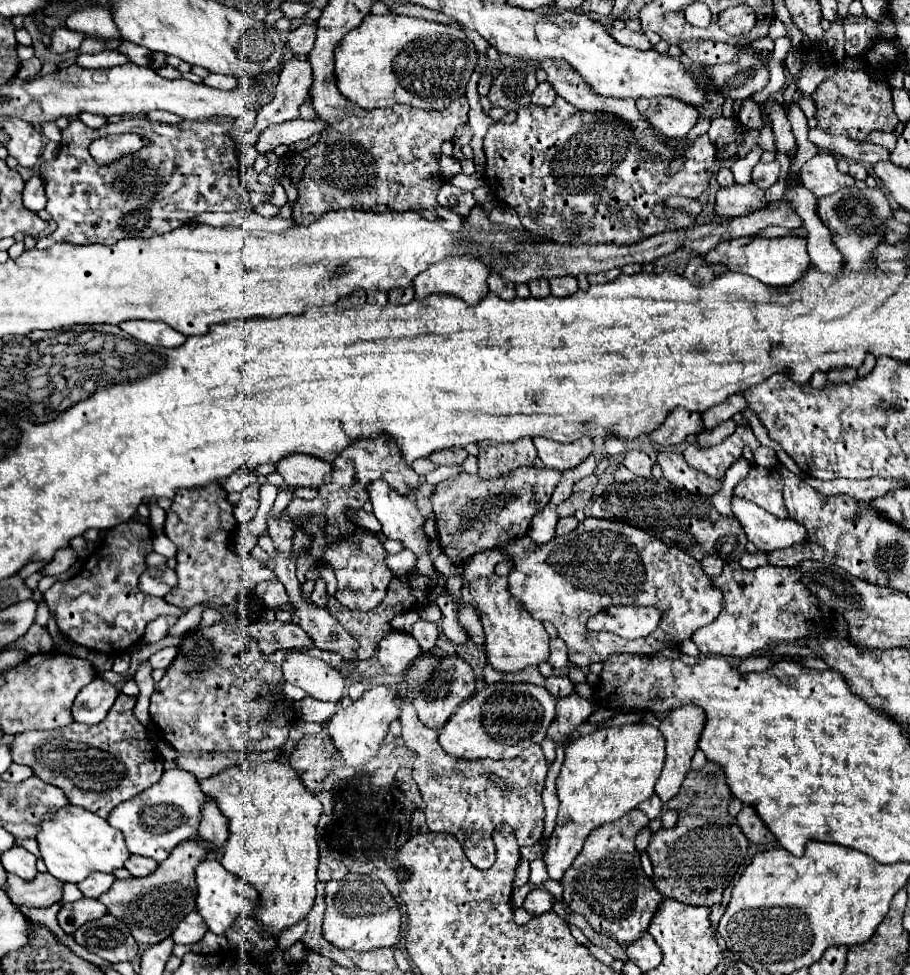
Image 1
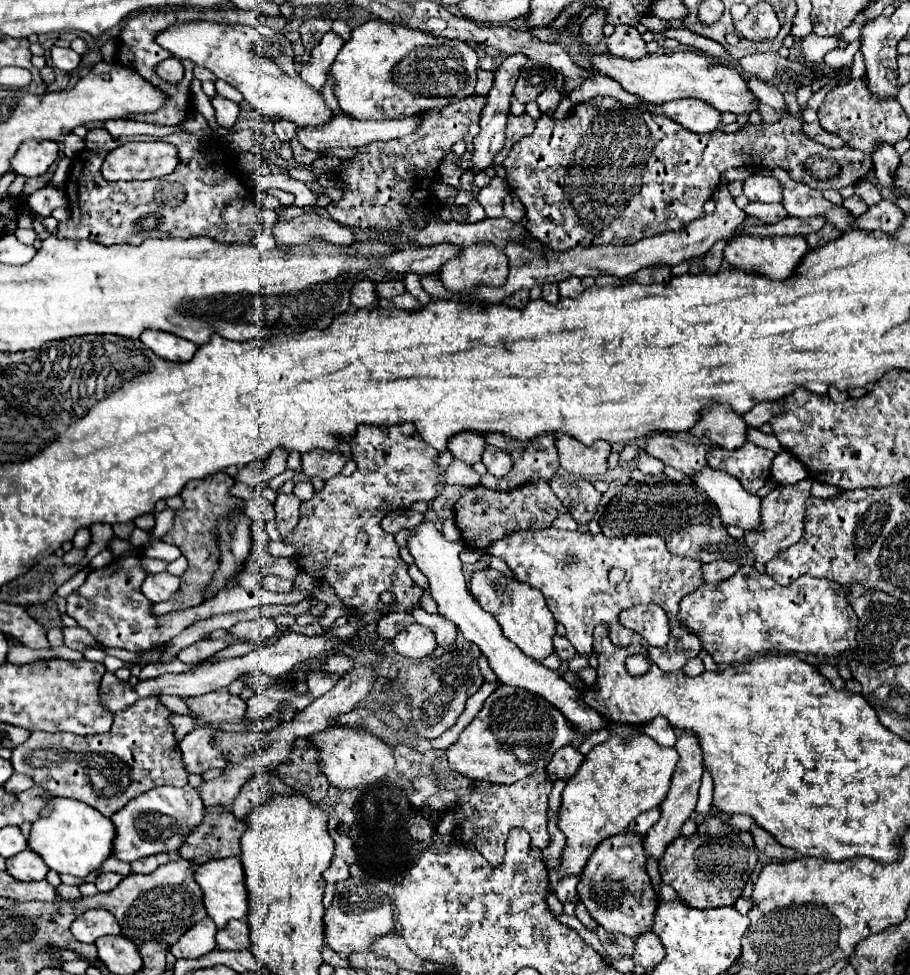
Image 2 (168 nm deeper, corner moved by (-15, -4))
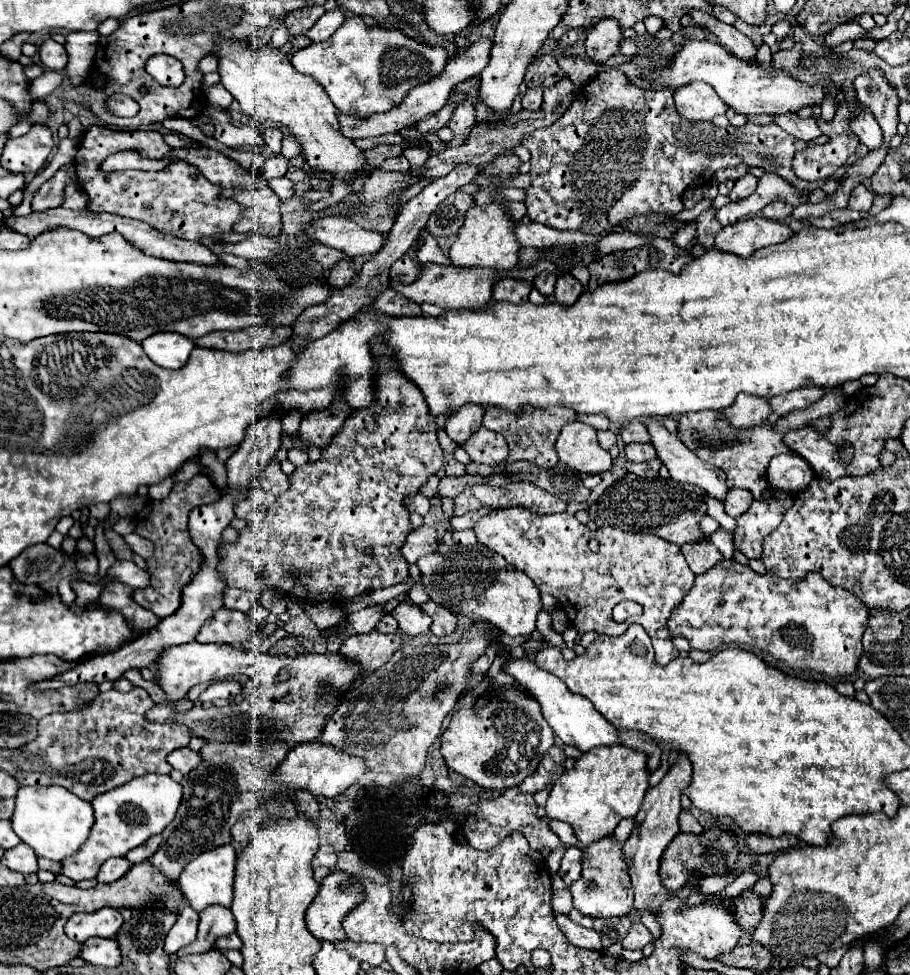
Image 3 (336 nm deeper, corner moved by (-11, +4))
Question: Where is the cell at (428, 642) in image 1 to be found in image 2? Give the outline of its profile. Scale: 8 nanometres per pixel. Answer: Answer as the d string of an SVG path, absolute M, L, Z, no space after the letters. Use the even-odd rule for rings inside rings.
M422 606L412 608L410 614L414 616L414 620L416 620L418 624L430 628L430 630L436 634L438 646L450 646L450 644L456 640L458 630L456 630L456 626L454 626L450 620L446 620L444 616L440 616L440 614L428 614Z

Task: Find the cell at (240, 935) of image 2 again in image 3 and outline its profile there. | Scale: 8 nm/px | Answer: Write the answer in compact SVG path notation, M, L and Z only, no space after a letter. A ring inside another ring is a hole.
M212 904L212 908L206 908L200 914L200 926L198 926L198 938L190 946L184 946L178 956L186 954L200 954L208 952L214 946L214 940L218 936L226 936L236 930L236 920L230 912L230 908L220 908L218 904Z

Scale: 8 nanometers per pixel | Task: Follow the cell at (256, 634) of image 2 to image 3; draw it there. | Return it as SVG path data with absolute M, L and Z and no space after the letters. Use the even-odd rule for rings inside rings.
M218 608L210 620L204 622L196 640L198 642L220 642L220 644L236 644L248 642L252 634L252 622L248 614L240 610Z

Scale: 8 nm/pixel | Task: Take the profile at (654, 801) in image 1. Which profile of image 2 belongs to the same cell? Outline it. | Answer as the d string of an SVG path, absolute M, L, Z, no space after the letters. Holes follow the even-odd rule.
M652 808L648 812L642 812L640 816L636 816L636 820L632 820L630 824L630 832L638 832L638 834L646 834L654 824L656 820L660 818L660 810L658 808Z

